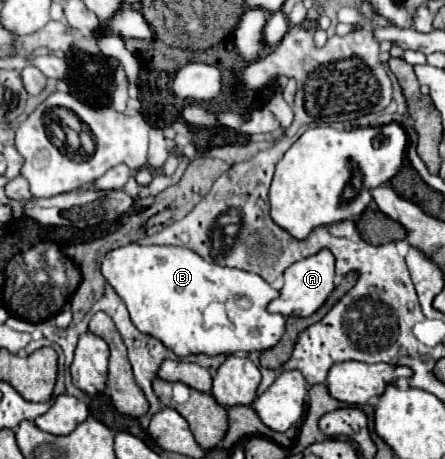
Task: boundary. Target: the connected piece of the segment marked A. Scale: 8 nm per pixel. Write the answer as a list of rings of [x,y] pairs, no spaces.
[[[321,249],[319,253],[305,257],[297,263],[293,263],[291,267],[287,267],[283,279],[285,279],[285,285],[283,285],[279,297],[273,299],[267,305],[267,309],[271,313],[281,313],[283,317],[289,317],[289,315],[309,317],[325,303],[329,293],[335,289],[335,283],[333,283],[333,279],[335,279],[335,259],[333,259],[329,249]]]

